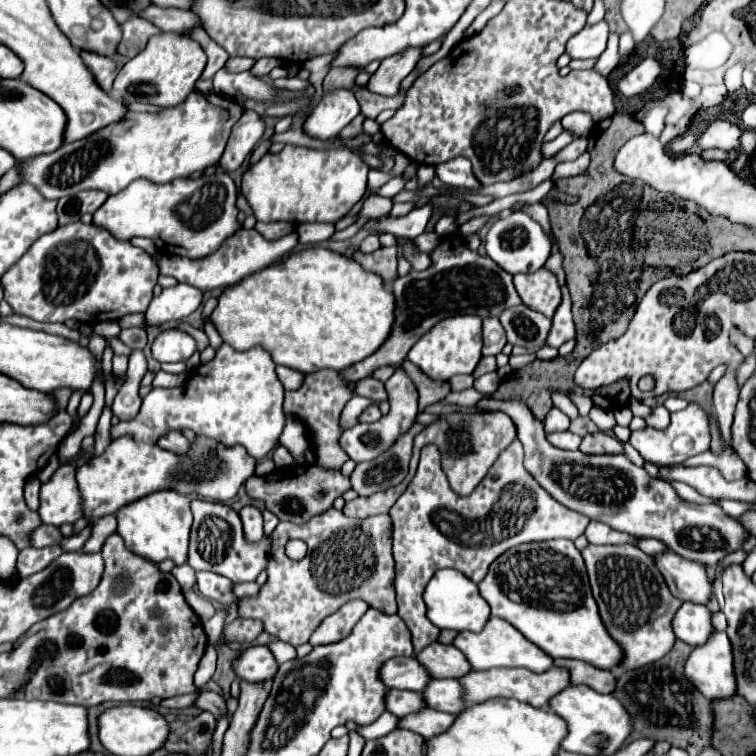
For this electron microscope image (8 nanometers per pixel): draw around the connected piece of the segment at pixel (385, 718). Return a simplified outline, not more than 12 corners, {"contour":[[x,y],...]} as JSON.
{"contour":[[382,713],[378,721],[360,727],[354,721],[348,729],[360,729],[364,739],[378,737],[394,731],[398,721],[392,713]]}

